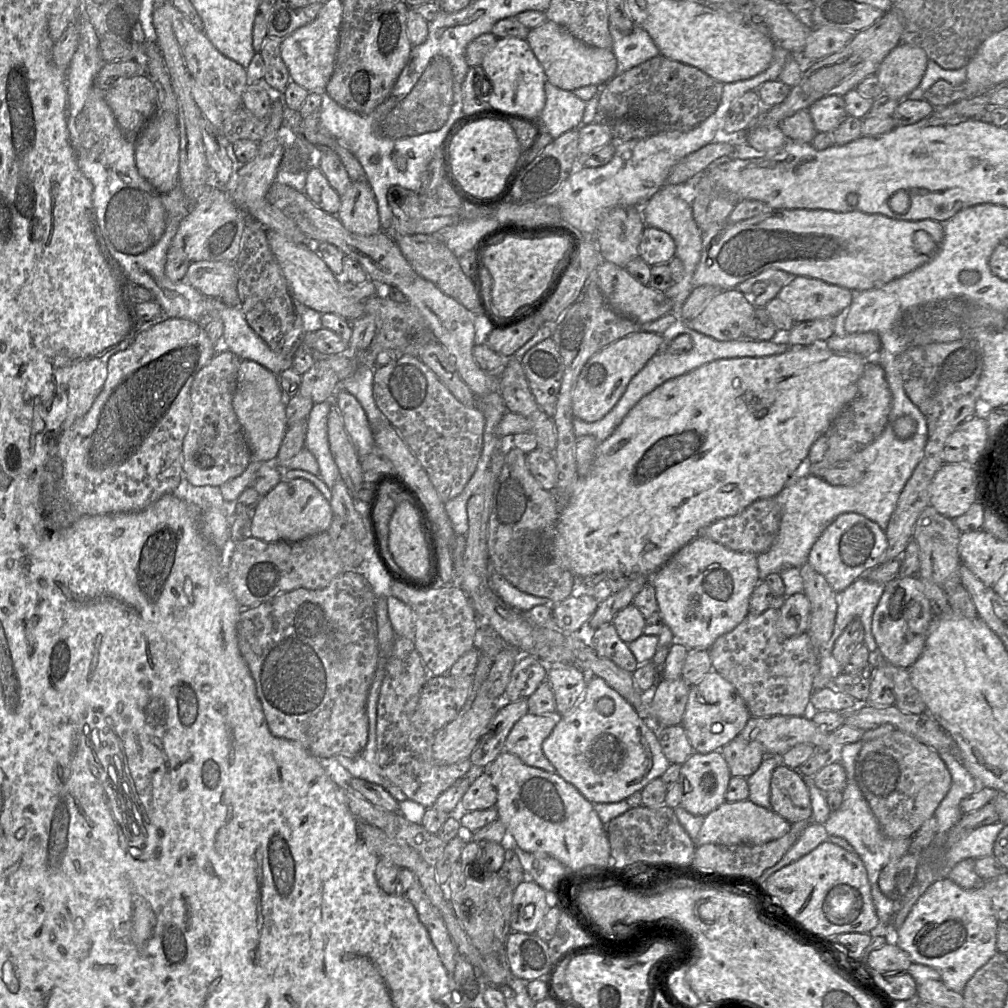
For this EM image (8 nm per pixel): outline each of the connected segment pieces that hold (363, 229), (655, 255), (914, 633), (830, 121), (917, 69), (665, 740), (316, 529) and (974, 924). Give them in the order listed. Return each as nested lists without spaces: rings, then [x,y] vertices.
[[[367,180],[351,182],[340,201],[337,217],[346,229],[362,236],[382,231],[378,204]]]
[[[645,227],[639,245],[639,257],[652,267],[669,263],[675,253],[676,245],[670,234],[655,227]]]
[[[918,575],[896,578],[885,584],[872,617],[872,633],[880,657],[895,666],[909,668],[920,657],[929,626],[934,618],[931,605]]]
[[[838,95],[817,100],[808,112],[818,132],[833,132],[848,116],[843,96]]]
[[[901,42],[883,59],[875,74],[883,94],[896,101],[906,98],[920,84],[928,59],[923,49]]]
[[[682,725],[656,728],[660,746],[671,764],[682,765],[695,752]]]
[[[300,478],[281,479],[271,491],[261,496],[250,522],[250,535],[266,542],[297,542],[326,532],[332,520],[330,502],[312,483]]]
[[[946,877],[936,880],[919,897],[903,924],[893,929],[891,941],[904,950],[912,962],[936,969],[949,989],[962,993],[975,972],[998,952],[998,924],[981,885],[964,889]]]

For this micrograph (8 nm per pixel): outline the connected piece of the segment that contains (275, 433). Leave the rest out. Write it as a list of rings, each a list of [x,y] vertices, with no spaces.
[[[242,359],[238,372],[233,407],[243,429],[253,460],[274,461],[287,430],[286,406],[280,378],[264,366]]]

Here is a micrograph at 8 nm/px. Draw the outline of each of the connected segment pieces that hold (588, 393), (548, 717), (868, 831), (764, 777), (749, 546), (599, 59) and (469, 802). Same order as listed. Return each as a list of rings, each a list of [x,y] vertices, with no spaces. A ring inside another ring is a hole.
[[[638,331],[595,353],[582,368],[572,392],[574,418],[585,422],[602,419],[621,398],[632,377],[665,345],[665,339],[661,334]]]
[[[528,712],[511,729],[505,751],[517,755],[526,765],[555,773],[556,768],[542,750],[545,739],[559,720],[559,714],[532,714]]]
[[[884,724],[875,729],[866,730],[861,740],[846,744],[837,751],[833,760],[838,760],[844,767],[847,783],[842,791],[843,801],[840,808],[837,811],[831,812],[829,818],[824,823],[824,827],[829,836],[837,836],[845,839],[854,847],[855,852],[862,860],[867,870],[868,880],[871,885],[872,900],[881,924],[889,924],[892,920],[893,916],[896,914],[897,902],[887,898],[880,890],[878,885],[880,872],[892,860],[911,852],[911,838],[892,839],[883,833],[868,802],[858,787],[855,779],[855,764],[860,750],[866,742],[887,735],[894,730],[895,727],[891,724]]]
[[[766,756],[764,758],[758,770],[747,778],[749,787],[748,800],[760,807],[771,809],[771,776],[780,763],[780,757],[777,756]]]
[[[775,497],[758,499],[741,513],[707,525],[700,531],[698,536],[706,537],[734,551],[759,555],[768,551],[774,544],[779,531],[781,517],[781,506]]]
[[[549,20],[531,29],[526,41],[543,67],[548,81],[562,90],[606,85],[615,76],[617,59],[612,50],[588,46],[567,29]]]
[[[488,768],[483,771],[469,786],[460,801],[461,811],[486,810],[496,807],[497,791],[493,785]]]

